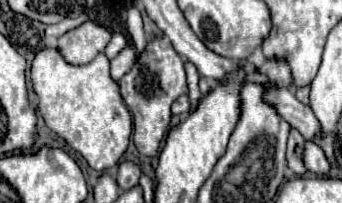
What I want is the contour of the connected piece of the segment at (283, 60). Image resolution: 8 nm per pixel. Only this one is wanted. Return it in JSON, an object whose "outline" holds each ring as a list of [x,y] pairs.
{"outline":[[[277,57],[277,59],[265,59],[261,67],[257,67],[261,75],[265,75],[269,81],[275,83],[277,89],[291,89],[293,87],[293,75],[289,69],[287,57]]]}

